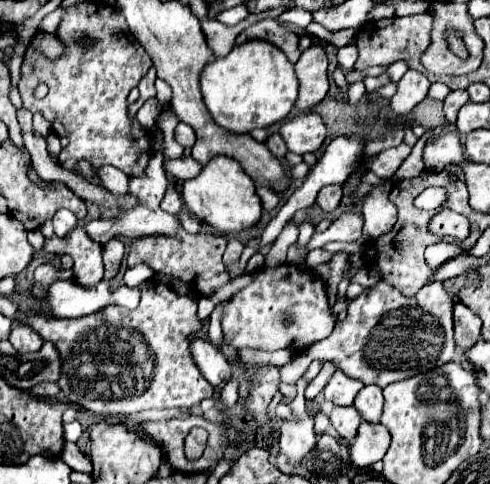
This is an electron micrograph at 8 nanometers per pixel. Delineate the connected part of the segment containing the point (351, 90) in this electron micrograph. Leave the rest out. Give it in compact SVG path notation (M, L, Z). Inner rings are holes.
M358 80L358 82L354 82L354 84L348 86L348 98L350 98L350 106L352 106L352 108L358 104L360 96L362 96L364 92L366 92L366 90L364 90L364 82L362 82L362 80Z

